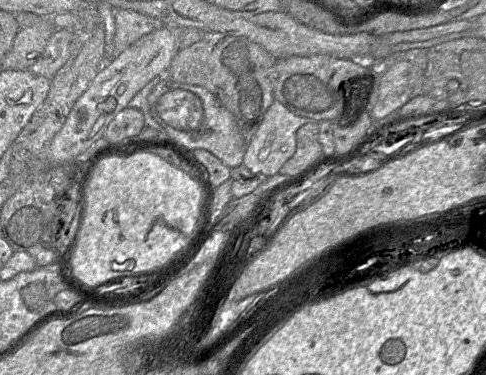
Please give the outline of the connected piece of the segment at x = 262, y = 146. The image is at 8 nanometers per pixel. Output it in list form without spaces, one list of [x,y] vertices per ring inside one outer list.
[[[274,100],[247,146],[243,165],[254,173],[262,173],[267,177],[275,176],[296,151],[297,130],[309,121],[315,120],[297,116],[282,103]]]

